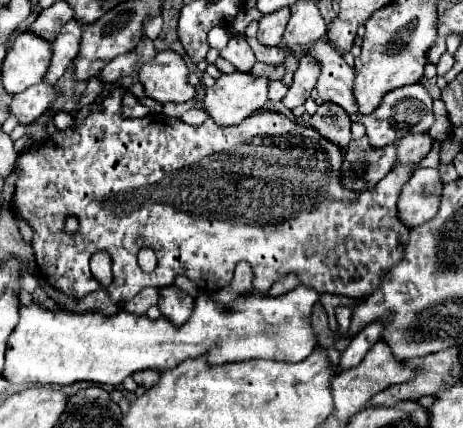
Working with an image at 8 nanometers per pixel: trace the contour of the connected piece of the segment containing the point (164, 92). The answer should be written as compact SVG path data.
M172 50L158 52L152 62L142 64L138 80L144 86L146 96L160 104L188 102L196 94L196 88L188 84L186 62Z

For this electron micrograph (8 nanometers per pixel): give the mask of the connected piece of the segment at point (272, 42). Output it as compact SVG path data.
M280 8L274 14L264 16L260 20L256 40L260 40L260 44L266 44L266 46L282 46L282 32L288 24L288 18L290 18L288 8Z

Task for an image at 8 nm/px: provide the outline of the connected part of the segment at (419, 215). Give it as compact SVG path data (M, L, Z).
M438 168L414 172L398 198L398 216L402 216L404 224L410 224L410 228L428 222L438 212L440 194L442 180L438 176Z

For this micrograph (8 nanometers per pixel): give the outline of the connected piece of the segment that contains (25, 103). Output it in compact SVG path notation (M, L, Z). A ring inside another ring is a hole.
M44 80L36 86L30 86L26 92L16 94L8 106L10 114L18 118L18 124L26 126L32 124L42 112L58 98L60 94L54 90L54 86L46 84Z

